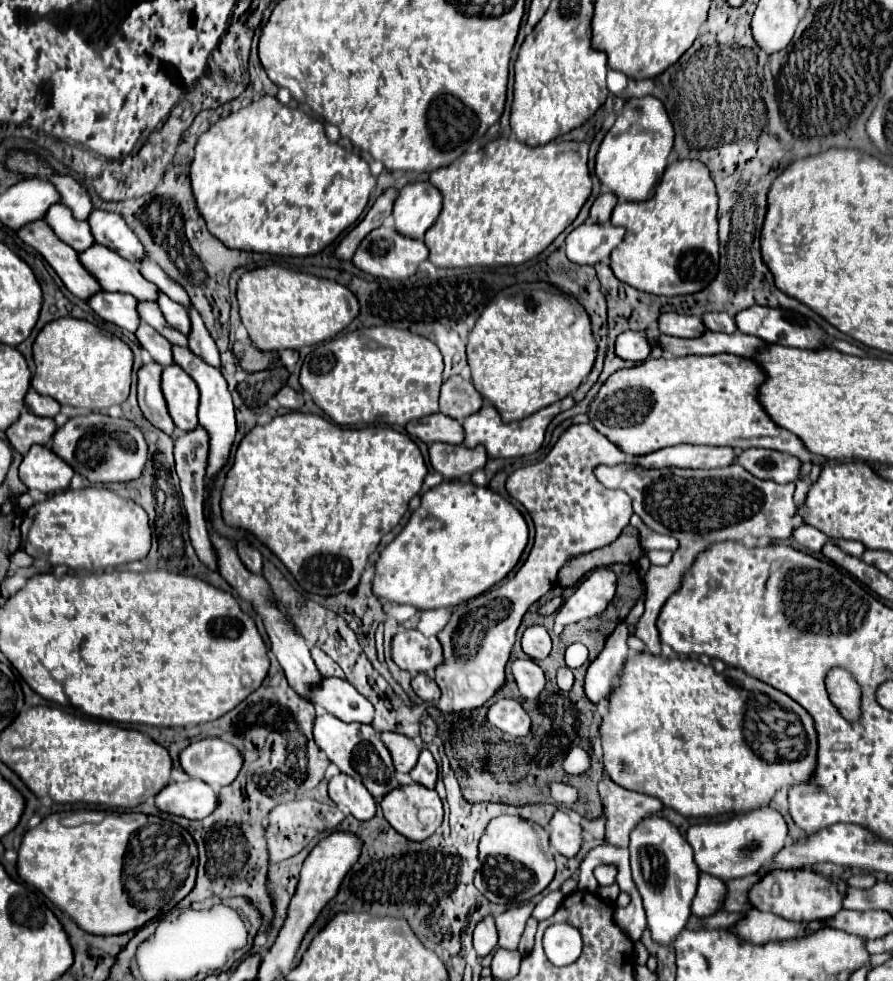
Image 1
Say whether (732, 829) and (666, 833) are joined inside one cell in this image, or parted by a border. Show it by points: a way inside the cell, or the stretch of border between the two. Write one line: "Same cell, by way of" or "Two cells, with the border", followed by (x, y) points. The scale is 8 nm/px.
Two cells, with the border (684, 834), (687, 839), (687, 842), (689, 842), (691, 848), (693, 848), (694, 859), (697, 863), (697, 866), (699, 867), (700, 873)

